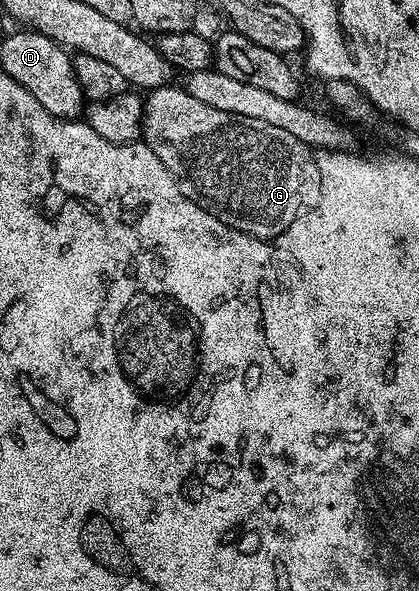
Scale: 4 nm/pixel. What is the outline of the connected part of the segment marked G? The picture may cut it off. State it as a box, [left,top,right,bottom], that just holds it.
[143,88,320,239]

